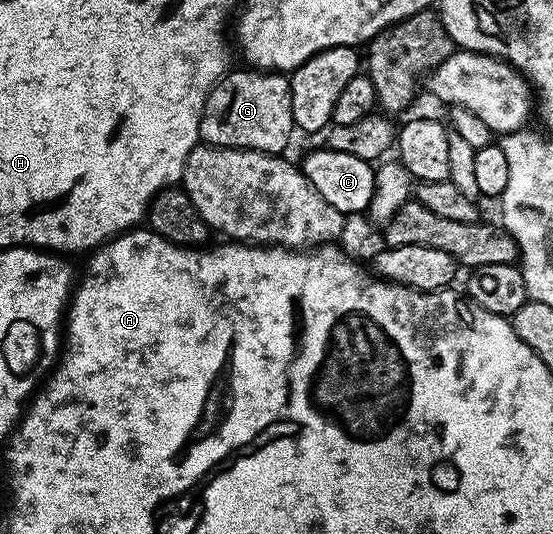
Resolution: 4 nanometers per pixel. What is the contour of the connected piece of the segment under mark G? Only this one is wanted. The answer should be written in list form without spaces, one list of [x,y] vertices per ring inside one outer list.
[[[262,69],[228,70],[212,87],[201,113],[199,138],[208,147],[236,147],[279,155],[297,128],[293,121],[291,80],[286,74]]]

